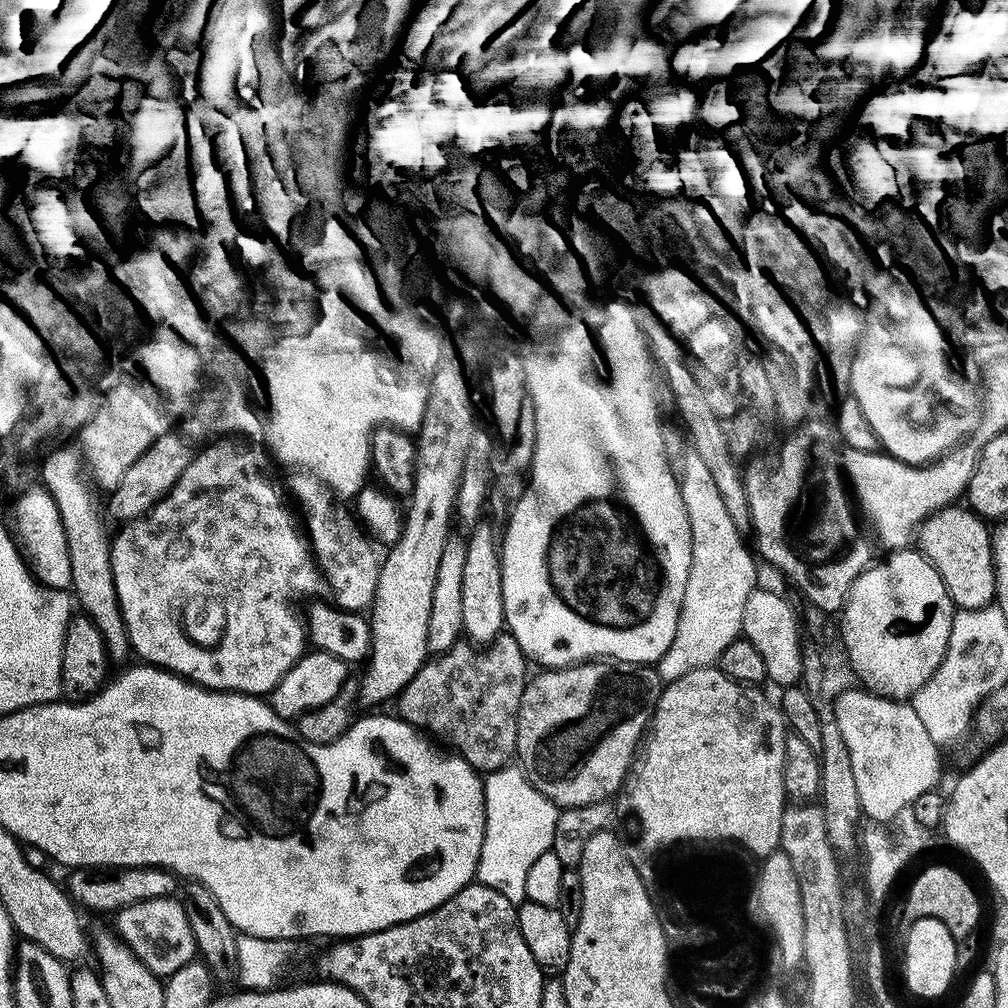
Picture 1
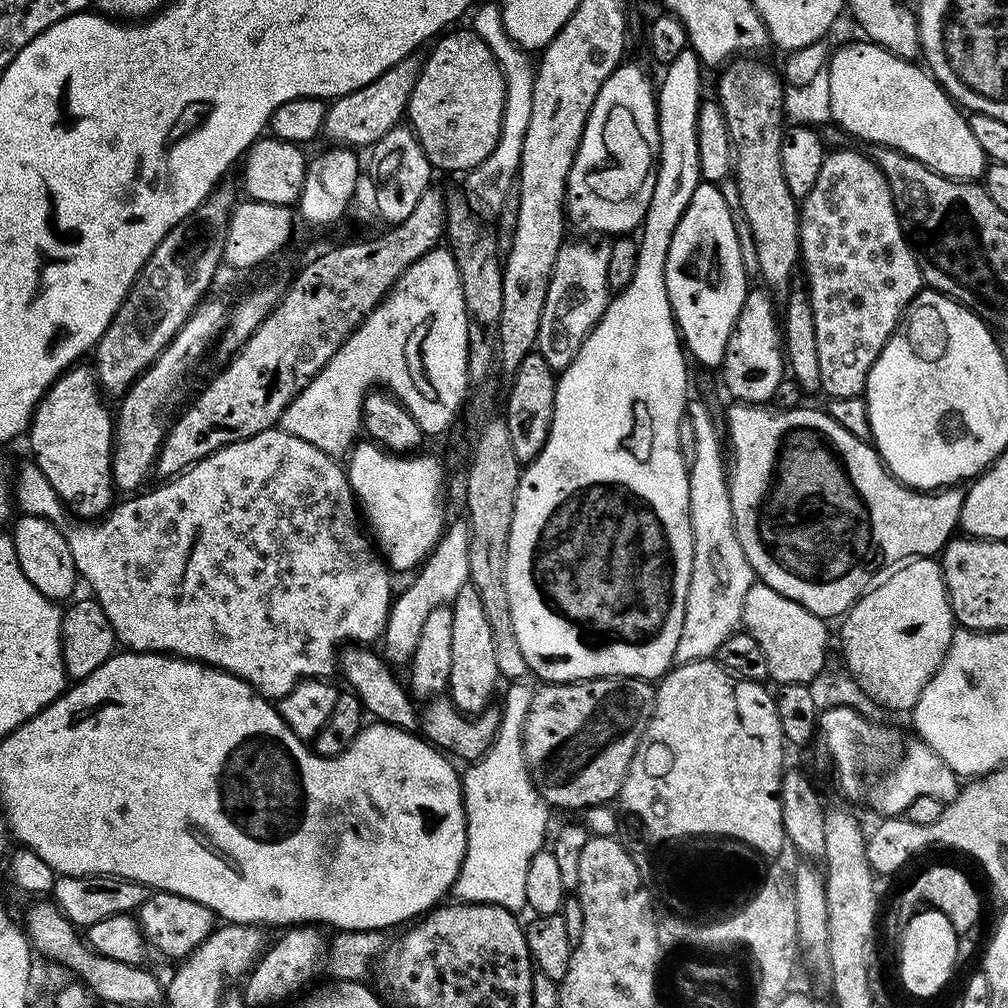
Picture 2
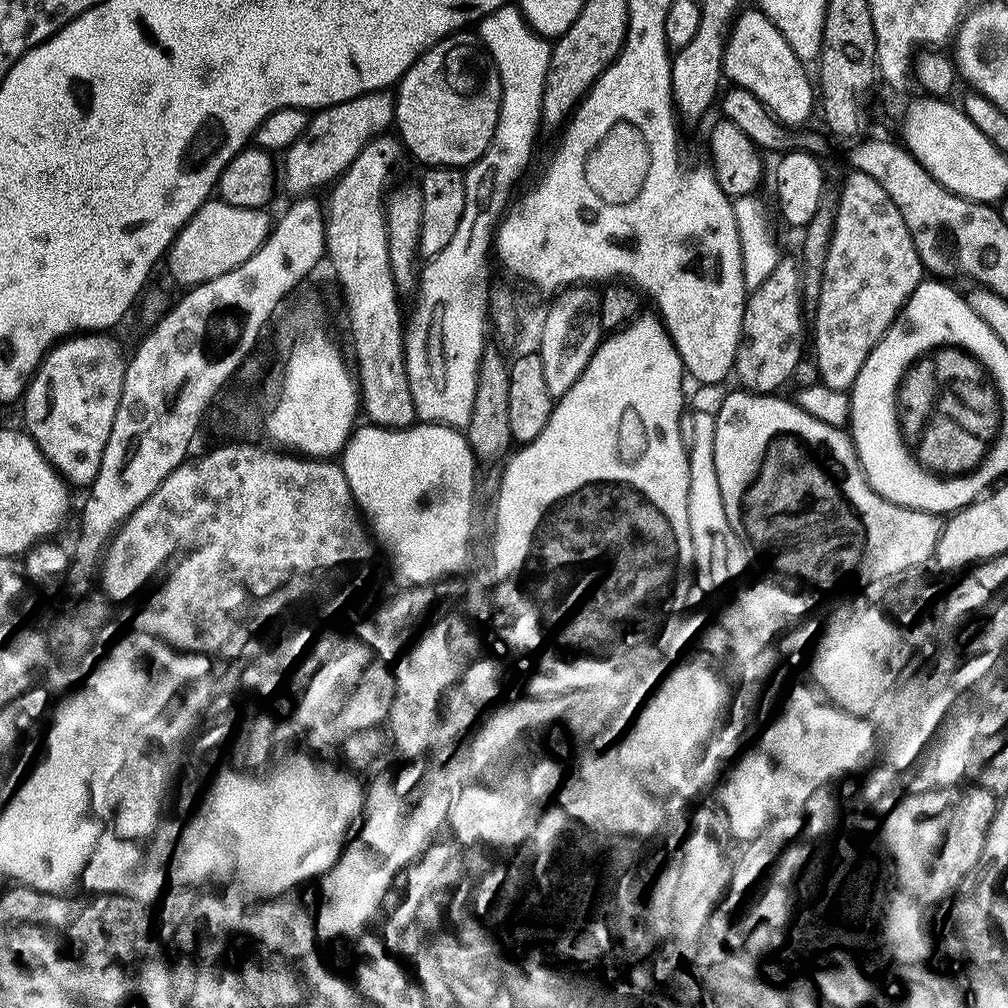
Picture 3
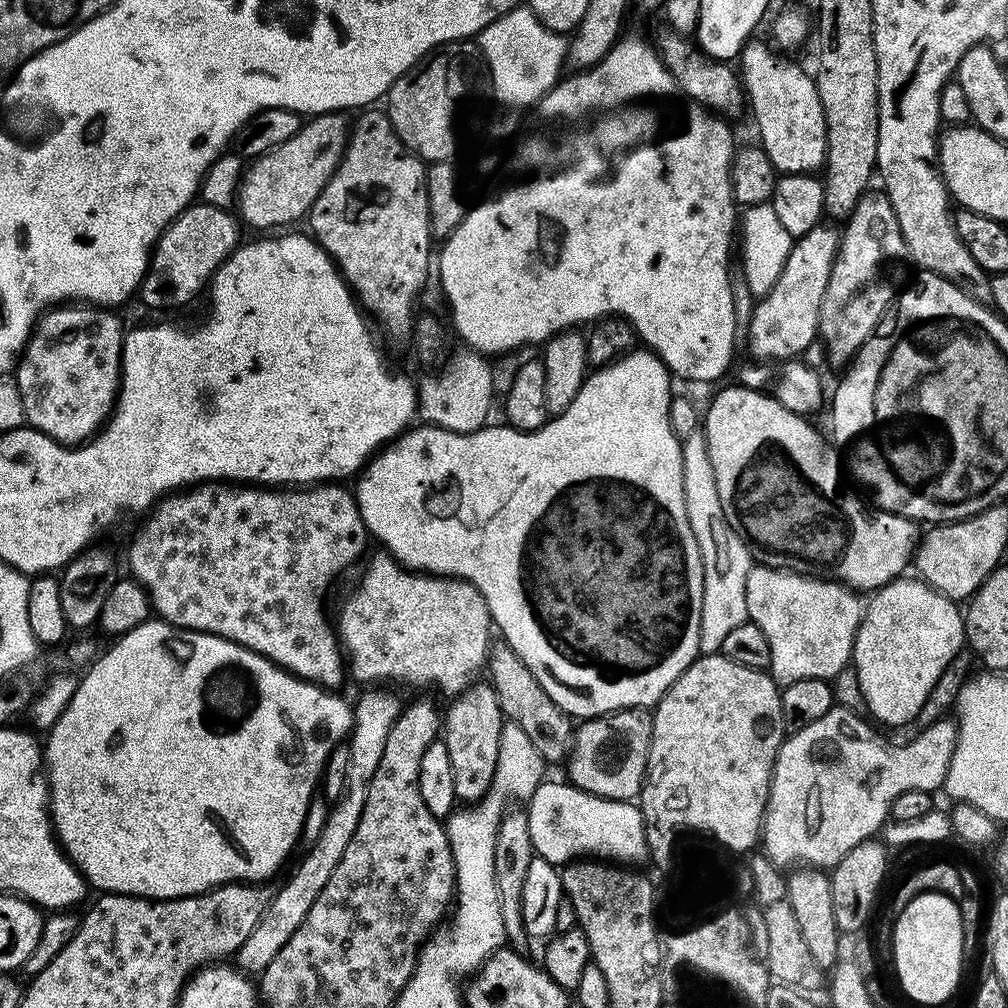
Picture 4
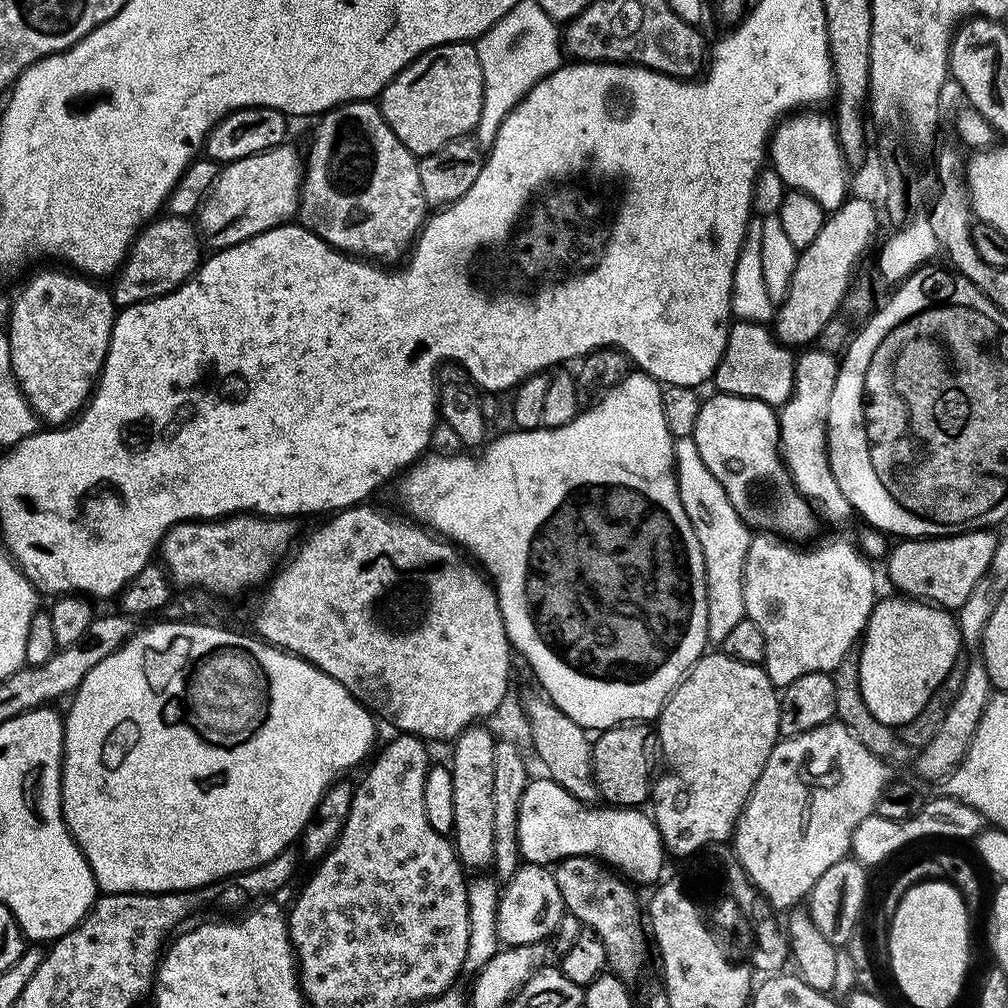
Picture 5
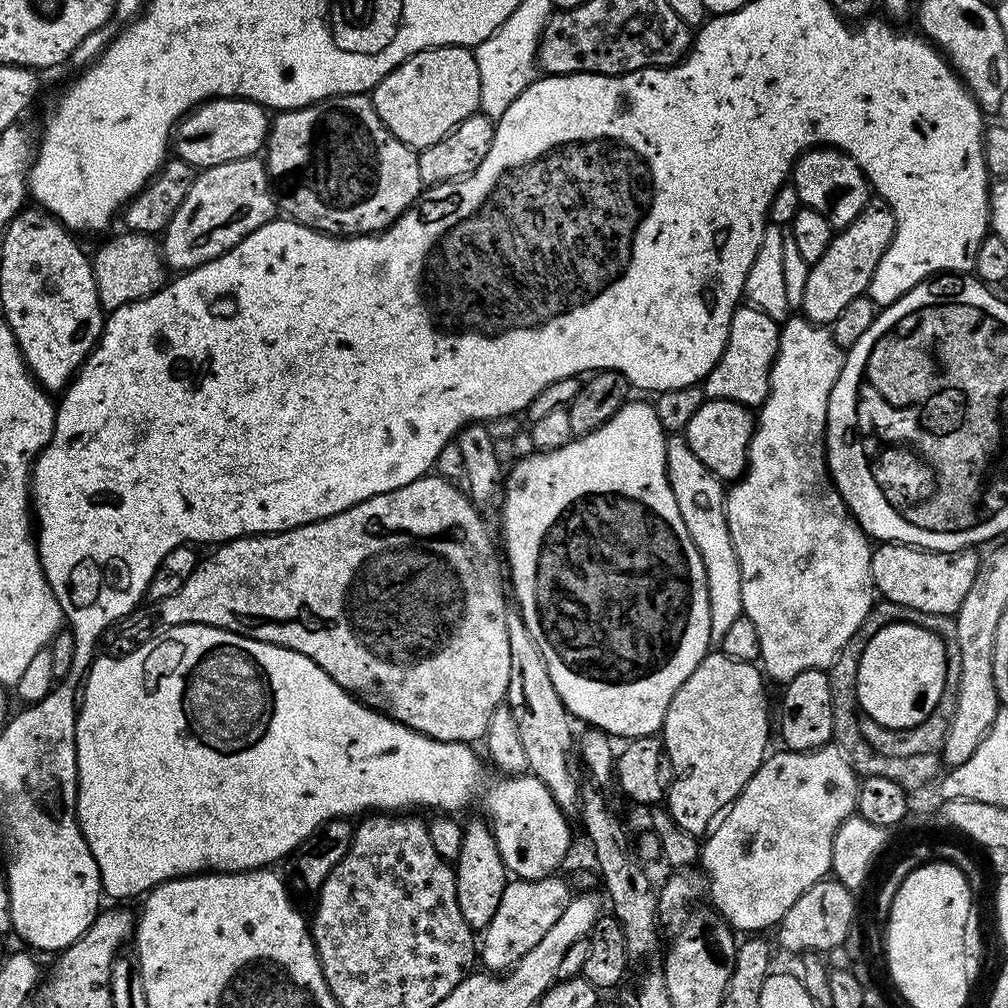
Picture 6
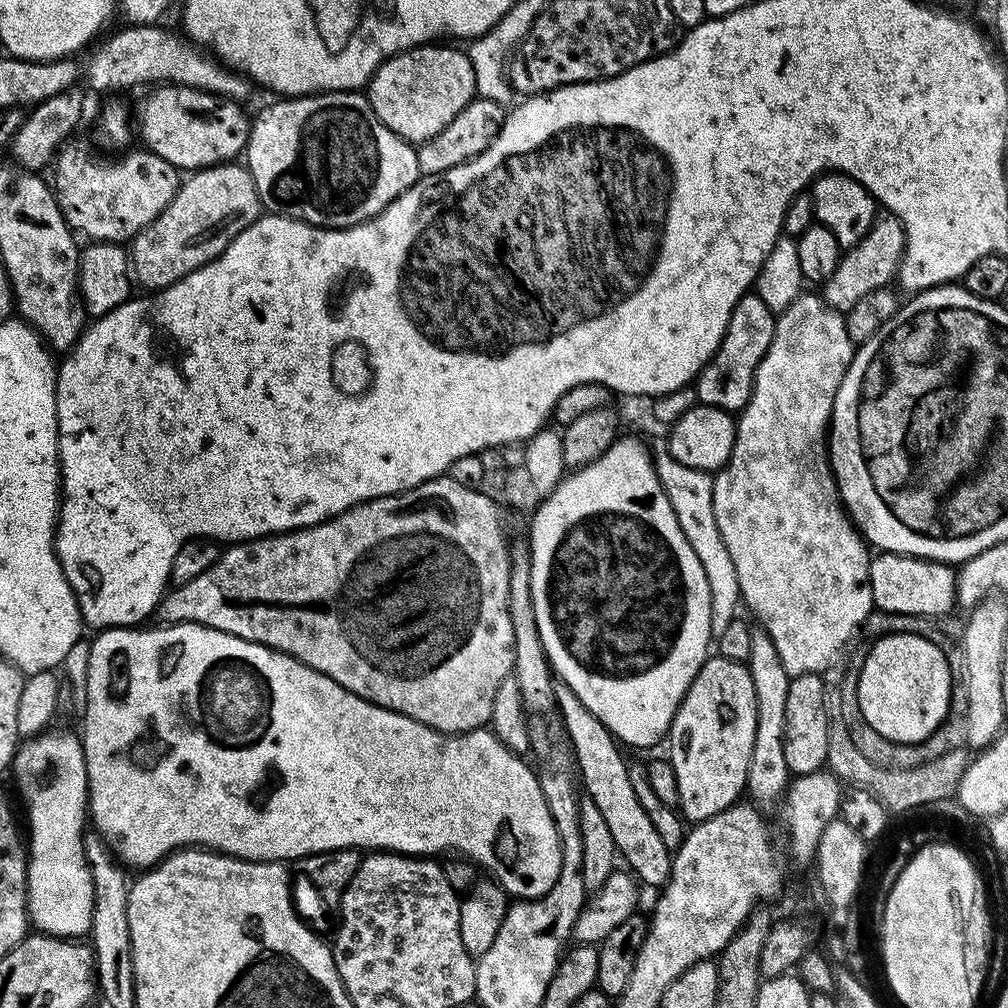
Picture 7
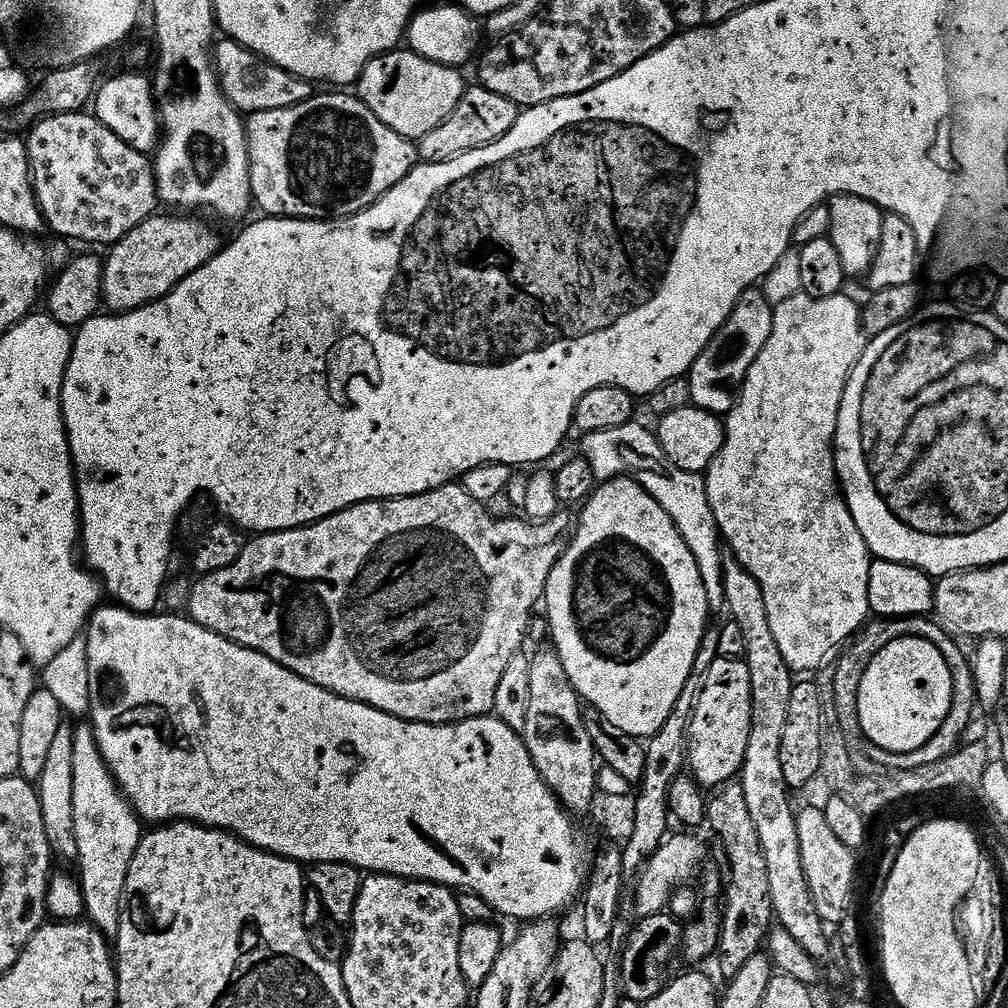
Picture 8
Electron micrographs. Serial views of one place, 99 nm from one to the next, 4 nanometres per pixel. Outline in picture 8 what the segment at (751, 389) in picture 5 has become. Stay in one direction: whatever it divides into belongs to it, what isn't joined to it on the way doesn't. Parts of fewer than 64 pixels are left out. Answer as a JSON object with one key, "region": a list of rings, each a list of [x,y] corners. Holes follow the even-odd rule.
{"region":[[[756,286],[745,290],[738,298],[738,302],[730,310],[720,329],[712,335],[708,345],[692,363],[690,400],[697,408],[717,414],[726,414],[732,409],[734,393],[744,381],[744,375],[754,362],[758,350],[762,350],[766,338],[770,338],[773,307],[761,289]]]}

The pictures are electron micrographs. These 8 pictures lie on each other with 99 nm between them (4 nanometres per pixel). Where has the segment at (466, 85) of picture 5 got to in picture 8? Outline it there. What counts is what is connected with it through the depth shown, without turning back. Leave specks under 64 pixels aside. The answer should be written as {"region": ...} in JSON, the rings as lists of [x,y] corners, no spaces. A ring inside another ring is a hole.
{"region":[[[411,50],[400,51],[382,52],[370,58],[354,82],[354,92],[362,103],[374,110],[379,120],[390,126],[390,130],[418,138],[426,134],[426,130],[434,130],[434,126],[438,126],[438,122],[442,122],[452,113],[454,106],[458,106],[466,81],[460,77],[459,67],[422,58],[422,54]]]}

